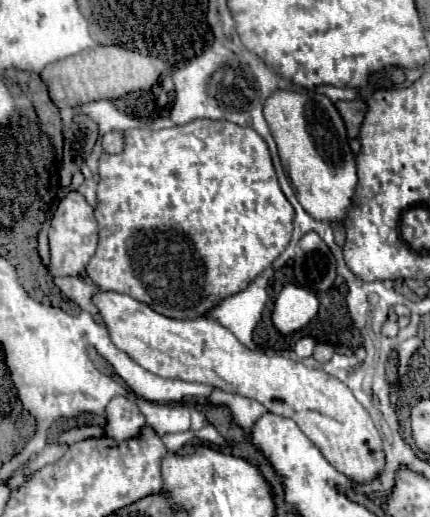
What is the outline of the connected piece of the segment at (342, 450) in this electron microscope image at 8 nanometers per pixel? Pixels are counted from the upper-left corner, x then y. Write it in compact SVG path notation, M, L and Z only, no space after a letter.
M98 292L94 296L94 304L98 306L112 342L128 352L132 360L136 360L142 368L148 368L148 372L164 376L164 378L178 378L184 382L202 382L212 384L214 388L242 394L246 398L254 398L260 404L266 406L268 412L286 416L294 420L300 430L318 446L322 456L344 476L354 480L356 484L372 484L384 470L384 448L382 448L382 436L376 430L370 414L366 408L354 398L354 394L334 376L328 376L322 370L310 370L302 362L294 362L290 358L272 352L272 350L248 350L244 348L238 338L226 330L222 324L208 316L198 316L190 320L176 320L162 316L154 312L148 304L138 302L126 294L118 292Z

